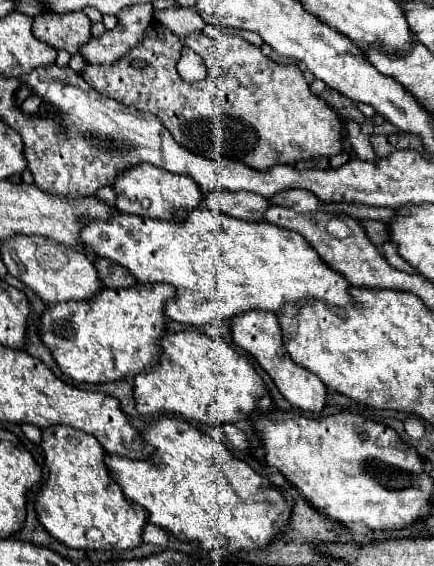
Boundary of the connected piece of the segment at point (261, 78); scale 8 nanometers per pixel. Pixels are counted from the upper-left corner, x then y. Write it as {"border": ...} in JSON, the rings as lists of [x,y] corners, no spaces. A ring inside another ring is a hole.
{"border":[[[153,20],[151,26],[147,26],[145,30],[143,42],[133,46],[133,50],[125,54],[121,62],[109,68],[85,64],[81,76],[93,90],[121,104],[135,106],[137,110],[155,114],[181,146],[187,146],[187,150],[203,158],[215,158],[215,156],[229,158],[229,160],[245,162],[255,170],[269,170],[275,164],[295,164],[299,160],[321,158],[321,156],[329,158],[343,150],[341,120],[325,104],[325,100],[311,94],[301,68],[297,64],[277,64],[269,60],[267,56],[263,56],[261,48],[249,44],[241,36],[219,34],[211,38],[203,32],[195,32],[189,34],[187,38],[179,38],[169,28]],[[185,46],[191,48],[195,54],[199,54],[207,66],[207,76],[199,82],[183,80],[175,68],[181,50]],[[133,60],[145,60],[147,66],[143,70],[137,70],[131,66]]]}

